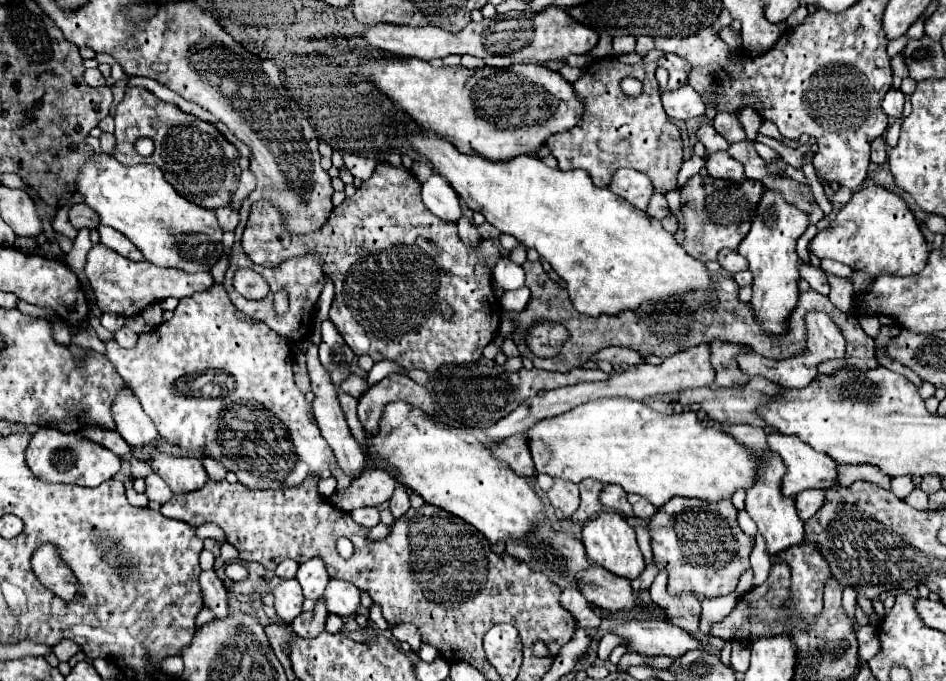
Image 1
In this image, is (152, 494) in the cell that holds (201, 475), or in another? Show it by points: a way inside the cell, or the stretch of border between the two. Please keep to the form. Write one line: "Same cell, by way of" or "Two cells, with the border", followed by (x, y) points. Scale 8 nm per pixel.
Two cells, with the border (153, 472), (156, 472), (167, 482), (174, 495)

